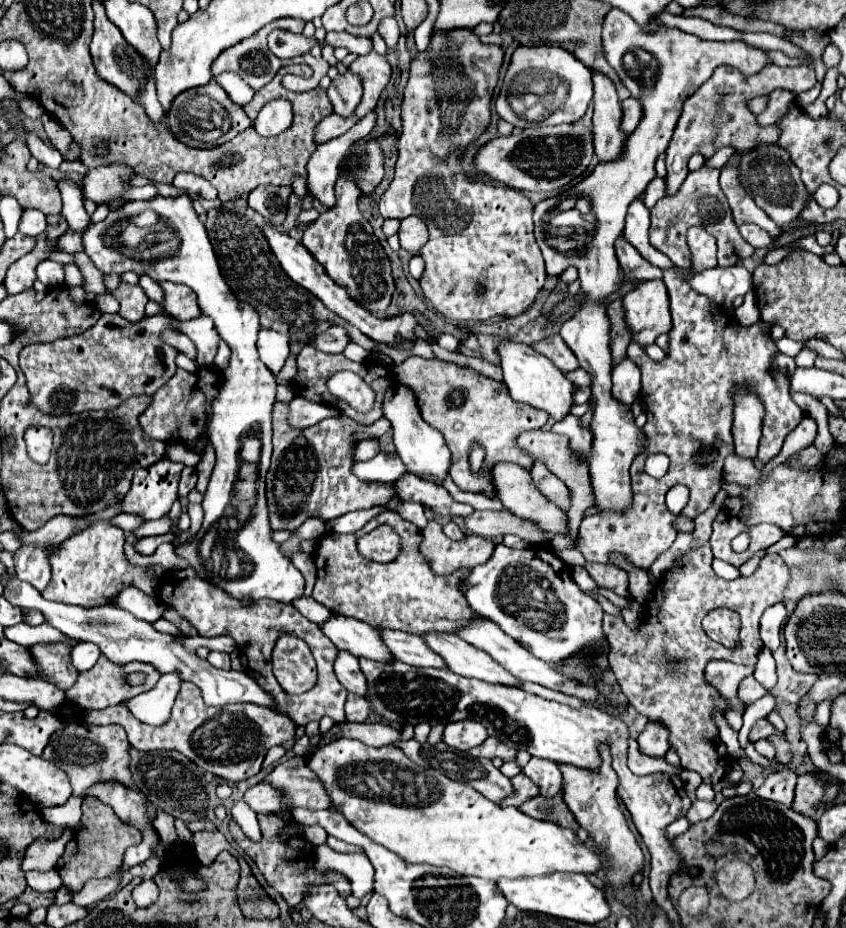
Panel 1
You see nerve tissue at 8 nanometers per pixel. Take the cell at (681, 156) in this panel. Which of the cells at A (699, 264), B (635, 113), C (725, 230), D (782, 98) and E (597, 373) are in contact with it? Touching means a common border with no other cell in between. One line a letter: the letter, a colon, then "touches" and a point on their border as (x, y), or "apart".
A: apart
B: apart
C: touches (680, 186)
D: touches (781, 88)
E: touches (699, 87)

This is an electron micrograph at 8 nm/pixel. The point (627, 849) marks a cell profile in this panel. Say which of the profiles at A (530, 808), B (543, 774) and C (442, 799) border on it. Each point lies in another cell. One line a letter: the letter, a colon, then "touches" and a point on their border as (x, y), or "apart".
A: touches (570, 809)
B: touches (562, 777)
C: touches (601, 856)

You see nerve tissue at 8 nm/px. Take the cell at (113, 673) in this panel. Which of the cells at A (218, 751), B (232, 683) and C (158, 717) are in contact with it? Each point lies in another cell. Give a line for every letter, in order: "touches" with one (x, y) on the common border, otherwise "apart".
A: touches (102, 708)
B: touches (129, 663)
C: touches (132, 697)

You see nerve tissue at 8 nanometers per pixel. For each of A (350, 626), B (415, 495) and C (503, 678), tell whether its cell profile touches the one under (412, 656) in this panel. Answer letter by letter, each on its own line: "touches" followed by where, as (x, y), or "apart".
A: touches (386, 645)
B: apart
C: touches (435, 652)

